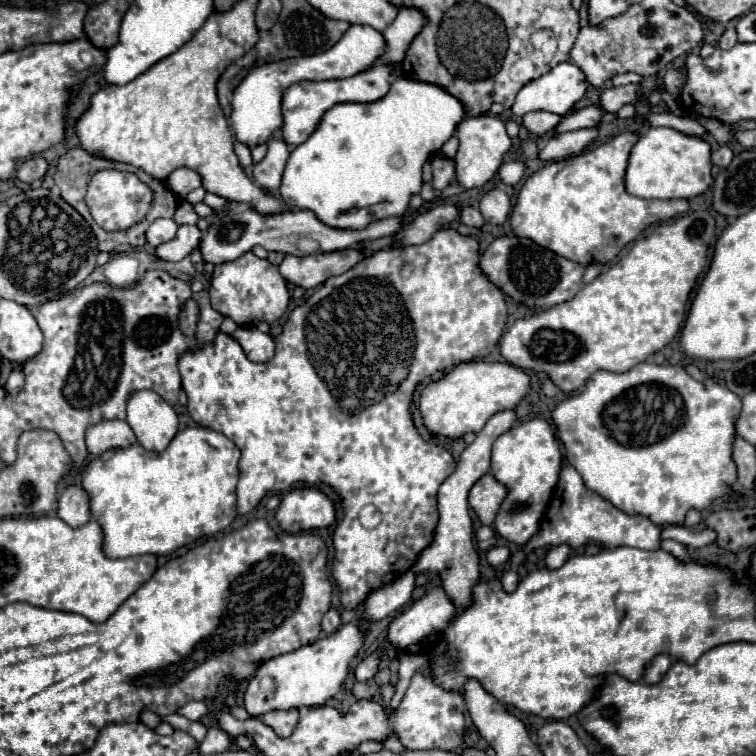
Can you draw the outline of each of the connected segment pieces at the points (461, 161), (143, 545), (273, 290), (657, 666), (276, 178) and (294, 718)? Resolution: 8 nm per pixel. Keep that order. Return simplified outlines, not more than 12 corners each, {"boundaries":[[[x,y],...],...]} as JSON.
{"boundaries":[[[493,114],[457,128],[459,184],[487,184],[511,148]],[[201,426],[91,460],[109,558],[167,556],[237,516],[239,448]],[[247,252],[215,264],[211,306],[239,326],[275,322],[287,280]],[[665,654],[653,658],[645,668],[643,682],[657,684],[671,668]],[[283,138],[269,140],[267,156],[253,178],[263,190],[279,188],[291,148]],[[299,710],[269,712],[259,718],[275,728],[281,738],[293,734]]]}

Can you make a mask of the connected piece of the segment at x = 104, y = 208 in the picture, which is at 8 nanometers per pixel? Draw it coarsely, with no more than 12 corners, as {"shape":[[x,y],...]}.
{"shape":[[133,172],[93,174],[85,204],[107,232],[141,222],[151,188]]}

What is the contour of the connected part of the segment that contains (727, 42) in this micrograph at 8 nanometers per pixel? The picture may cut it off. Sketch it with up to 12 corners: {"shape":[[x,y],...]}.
{"shape":[[733,26],[723,32],[719,46],[731,50],[737,44]]}

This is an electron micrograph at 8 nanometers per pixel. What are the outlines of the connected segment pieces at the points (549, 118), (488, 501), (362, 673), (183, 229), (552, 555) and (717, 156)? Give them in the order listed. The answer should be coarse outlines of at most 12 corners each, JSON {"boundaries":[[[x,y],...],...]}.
{"boundaries":[[[529,112],[523,126],[537,136],[551,134],[561,116]],[[485,474],[469,492],[469,506],[493,524],[509,488]],[[377,656],[357,664],[355,680],[367,682],[377,672]],[[179,226],[177,236],[155,248],[163,260],[179,262],[201,242],[197,226]],[[567,544],[547,552],[545,566],[561,568],[571,554]],[[729,146],[713,152],[713,164],[727,168],[733,160]]]}

